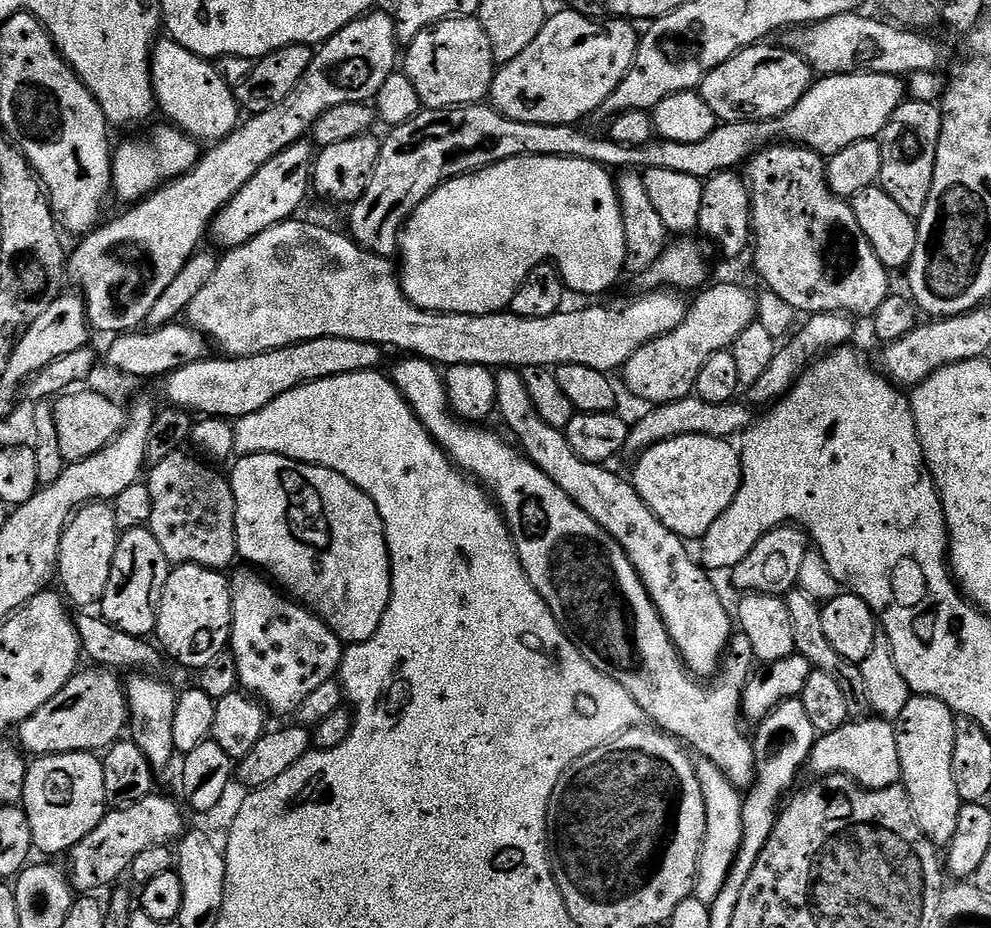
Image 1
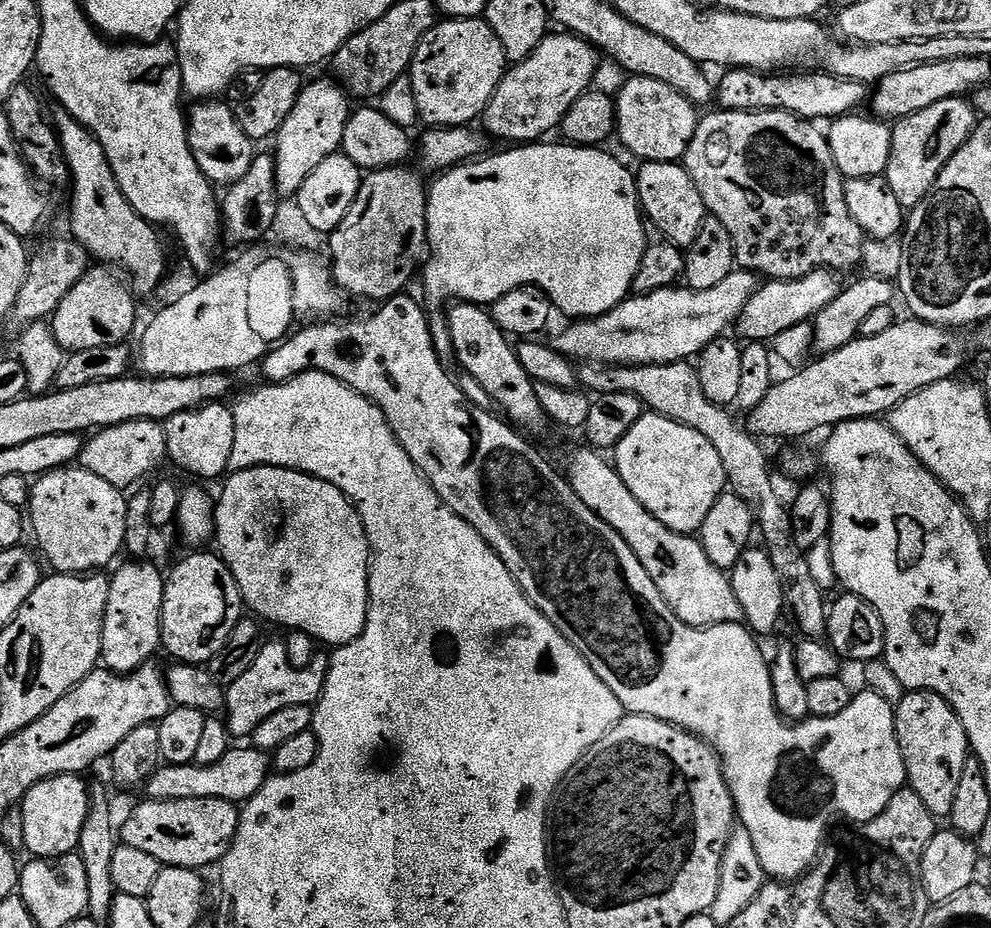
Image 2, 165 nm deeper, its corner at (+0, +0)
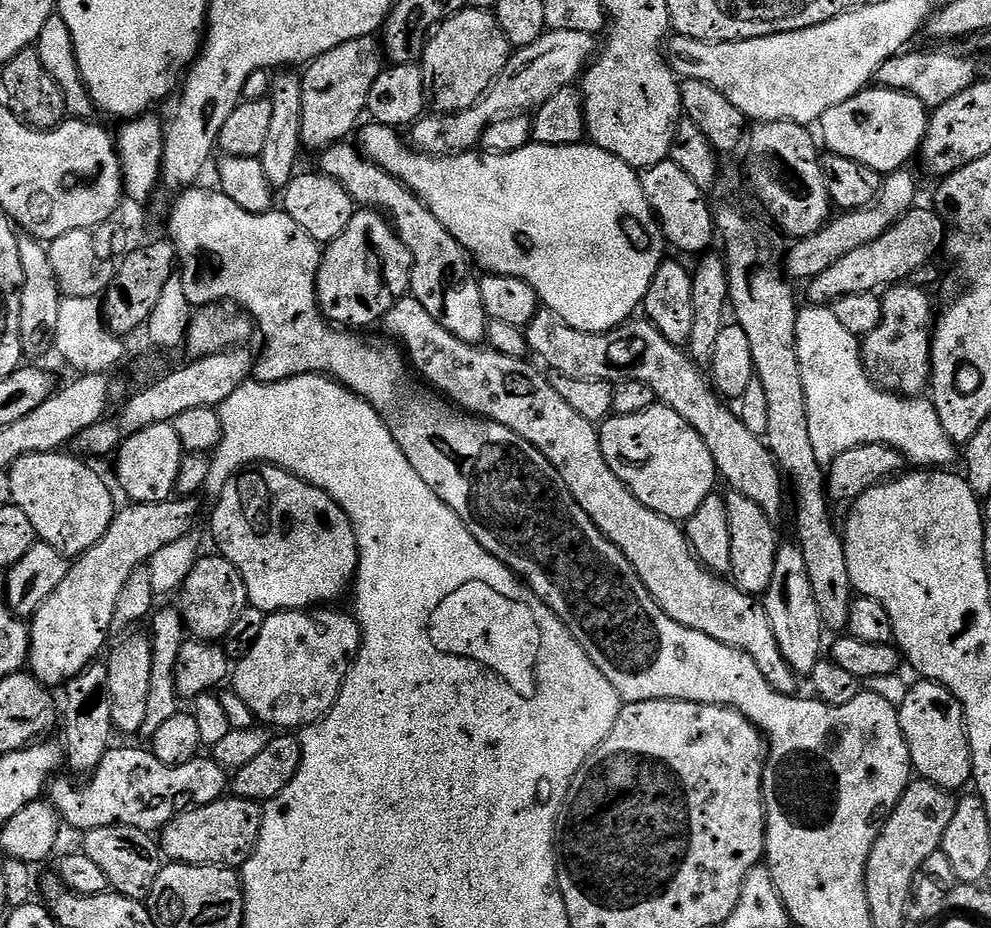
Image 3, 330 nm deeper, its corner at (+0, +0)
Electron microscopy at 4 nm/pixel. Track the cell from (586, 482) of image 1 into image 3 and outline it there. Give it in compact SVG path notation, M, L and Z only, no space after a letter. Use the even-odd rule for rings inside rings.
M341 142L332 145L331 148L323 149L321 156L324 157L318 165L319 171L338 181L352 195L357 205L385 213L391 220L396 234L402 238L402 242L412 255L410 295L418 302L422 302L422 310L426 310L426 314L430 314L434 322L442 322L442 326L446 326L446 330L450 330L454 338L462 338L462 342L467 344L483 345L488 334L489 319L482 306L480 281L477 273L472 273L473 265L470 263L467 250L454 238L454 234L450 234L450 230L446 230L446 226L442 226L442 222L438 222L438 218L434 218L432 211L404 183L386 174L386 170L382 170L377 164L371 164L353 145L353 149L350 145L351 143Z

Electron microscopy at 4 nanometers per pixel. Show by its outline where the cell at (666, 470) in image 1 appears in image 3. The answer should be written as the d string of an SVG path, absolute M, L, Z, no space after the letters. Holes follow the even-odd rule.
M657 402L653 408L642 410L642 414L613 414L599 425L598 431L606 466L610 466L614 474L618 474L618 478L632 491L634 498L642 502L642 506L650 506L650 510L662 514L668 520L686 522L696 513L698 506L702 506L702 502L713 495L715 488L712 487L718 484L718 473L706 442L702 442L698 433L665 404Z

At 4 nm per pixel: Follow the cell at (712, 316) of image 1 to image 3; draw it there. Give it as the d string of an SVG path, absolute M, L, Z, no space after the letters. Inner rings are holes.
M913 207L893 228L886 230L882 238L866 242L866 246L860 246L853 253L846 254L846 258L834 262L830 270L822 270L822 274L807 285L808 296L812 299L809 301L816 306L828 306L843 296L884 290L907 281L920 267L931 265L945 247L946 225L939 212L931 207L920 207Z

